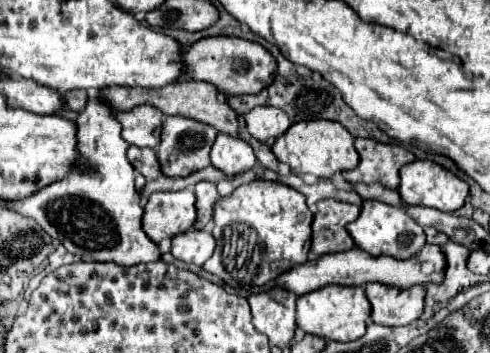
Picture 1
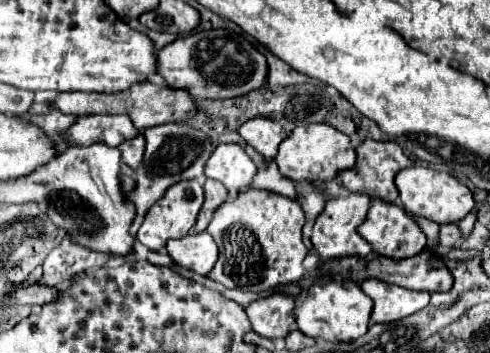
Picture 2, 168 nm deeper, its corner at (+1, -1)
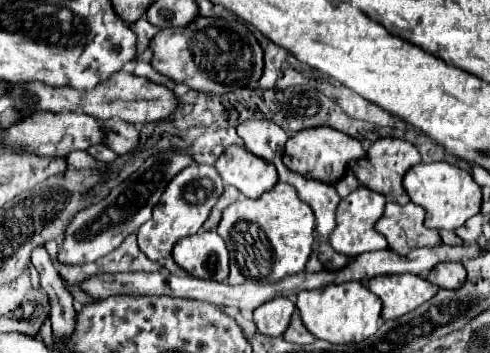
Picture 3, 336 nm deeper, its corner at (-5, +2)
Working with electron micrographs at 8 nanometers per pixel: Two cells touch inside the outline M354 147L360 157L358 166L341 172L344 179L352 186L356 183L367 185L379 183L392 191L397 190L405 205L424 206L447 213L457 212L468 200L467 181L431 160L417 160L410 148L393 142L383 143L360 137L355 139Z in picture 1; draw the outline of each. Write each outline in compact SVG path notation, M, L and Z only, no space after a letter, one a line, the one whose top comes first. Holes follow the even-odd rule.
M359 137L355 139L354 147L360 157L358 166L341 172L352 186L356 183L379 183L392 191L397 190L402 166L416 159L410 148L393 142L383 143Z
M417 160L402 166L397 191L405 205L434 208L439 212L455 213L468 200L469 184L453 172L431 160Z

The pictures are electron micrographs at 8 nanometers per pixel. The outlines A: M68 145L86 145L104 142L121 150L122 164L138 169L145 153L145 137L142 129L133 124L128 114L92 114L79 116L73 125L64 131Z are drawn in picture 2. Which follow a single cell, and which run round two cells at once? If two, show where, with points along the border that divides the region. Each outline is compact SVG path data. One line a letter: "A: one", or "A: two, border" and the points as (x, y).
A: two, border (141, 135), (125, 140), (117, 146)

